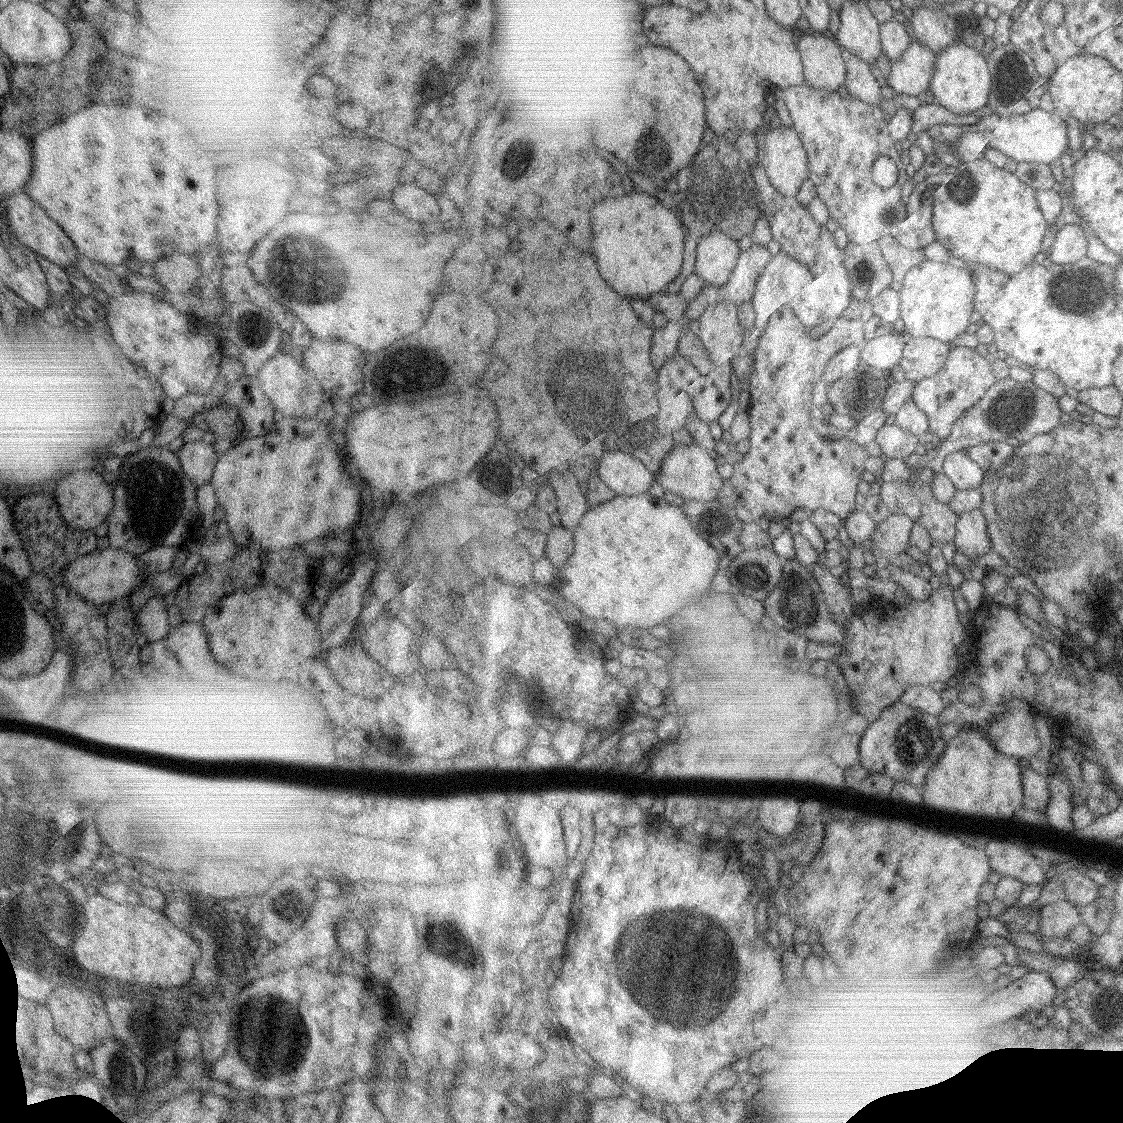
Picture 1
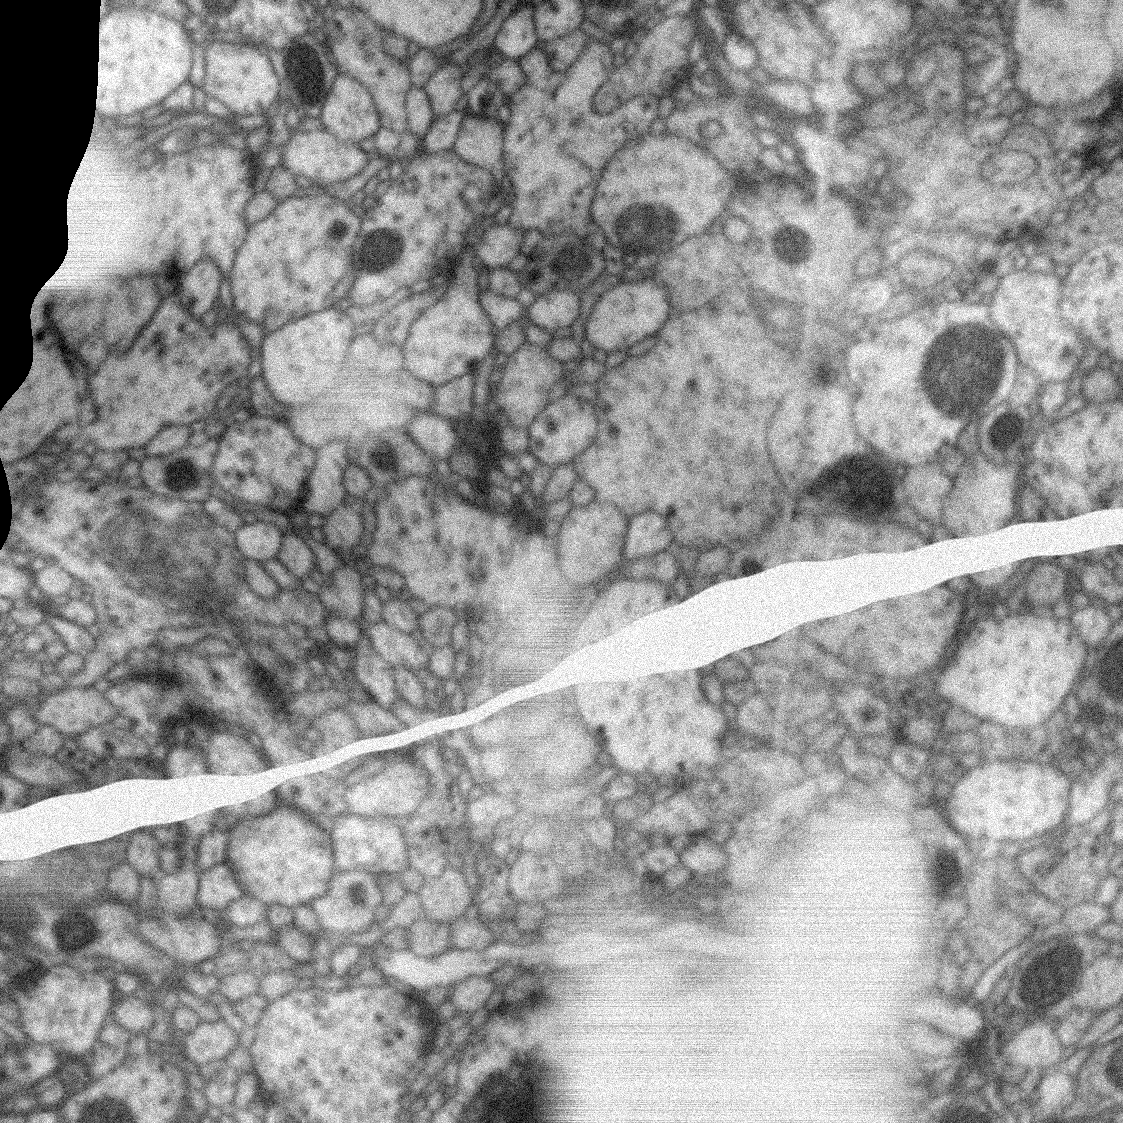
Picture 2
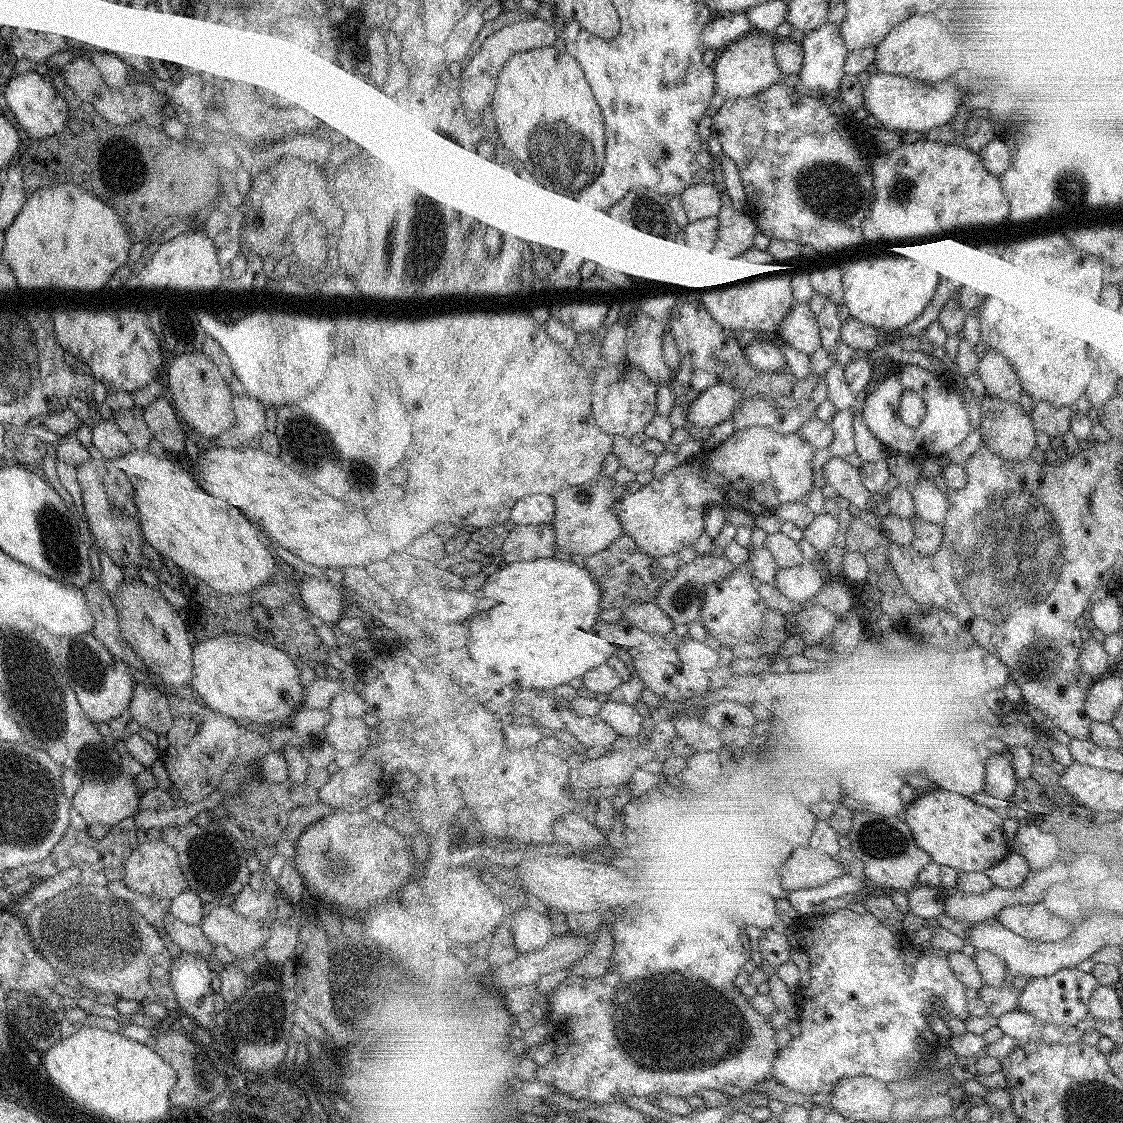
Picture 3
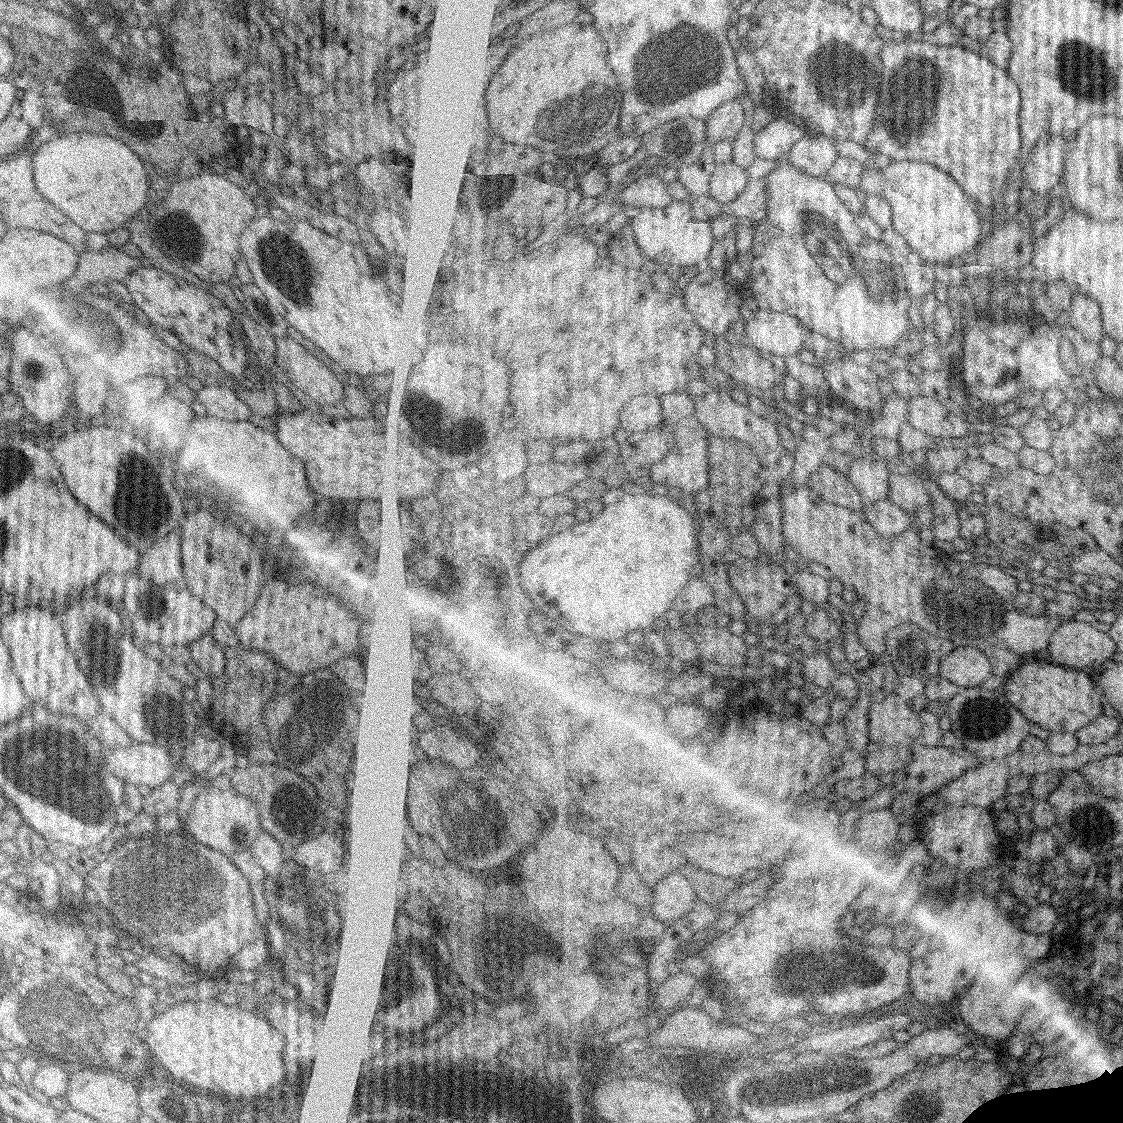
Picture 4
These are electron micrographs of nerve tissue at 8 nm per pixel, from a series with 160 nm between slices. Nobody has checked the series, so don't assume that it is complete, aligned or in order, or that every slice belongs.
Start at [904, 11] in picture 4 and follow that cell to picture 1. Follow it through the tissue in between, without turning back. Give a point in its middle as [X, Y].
[1039, 139]

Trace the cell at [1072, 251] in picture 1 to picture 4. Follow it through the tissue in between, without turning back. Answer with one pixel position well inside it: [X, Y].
[1048, 165]

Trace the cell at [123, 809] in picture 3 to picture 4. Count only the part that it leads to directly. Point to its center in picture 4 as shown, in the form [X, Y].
[141, 765]

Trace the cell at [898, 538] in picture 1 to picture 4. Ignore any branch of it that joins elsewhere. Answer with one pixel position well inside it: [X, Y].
[887, 519]

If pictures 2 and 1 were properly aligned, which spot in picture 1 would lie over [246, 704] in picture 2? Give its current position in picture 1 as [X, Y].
[1008, 659]

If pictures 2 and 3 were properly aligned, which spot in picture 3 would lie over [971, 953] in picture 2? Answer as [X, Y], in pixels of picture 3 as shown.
[273, 834]

